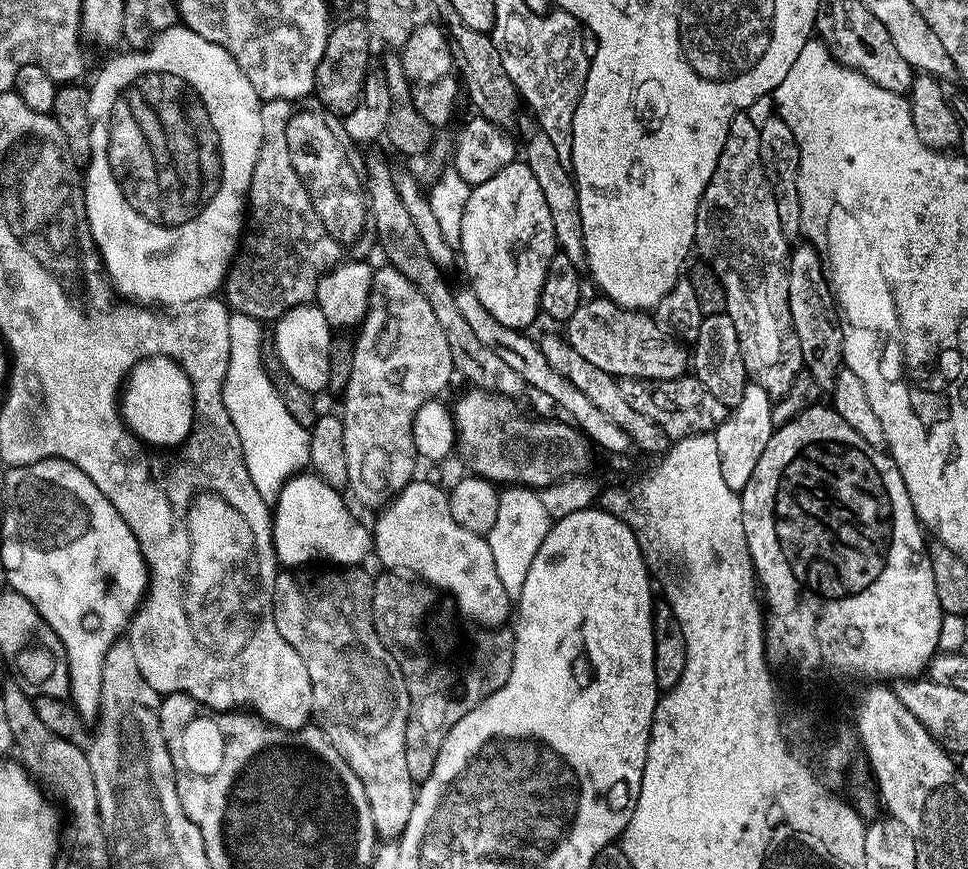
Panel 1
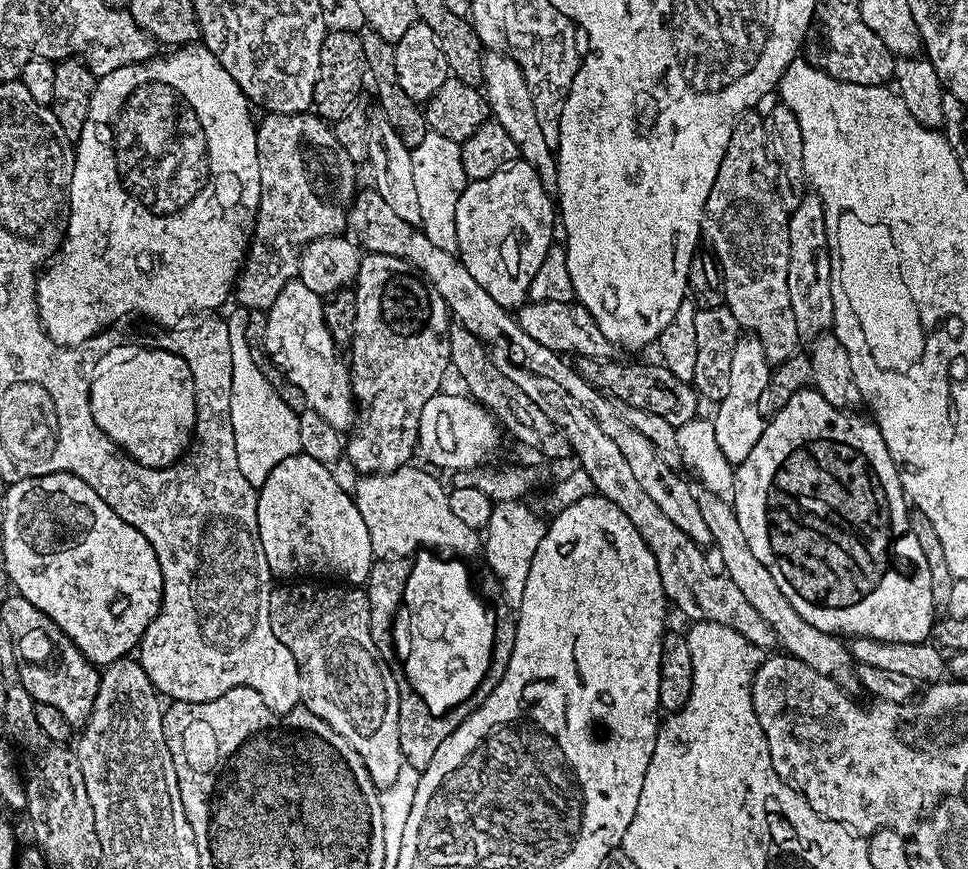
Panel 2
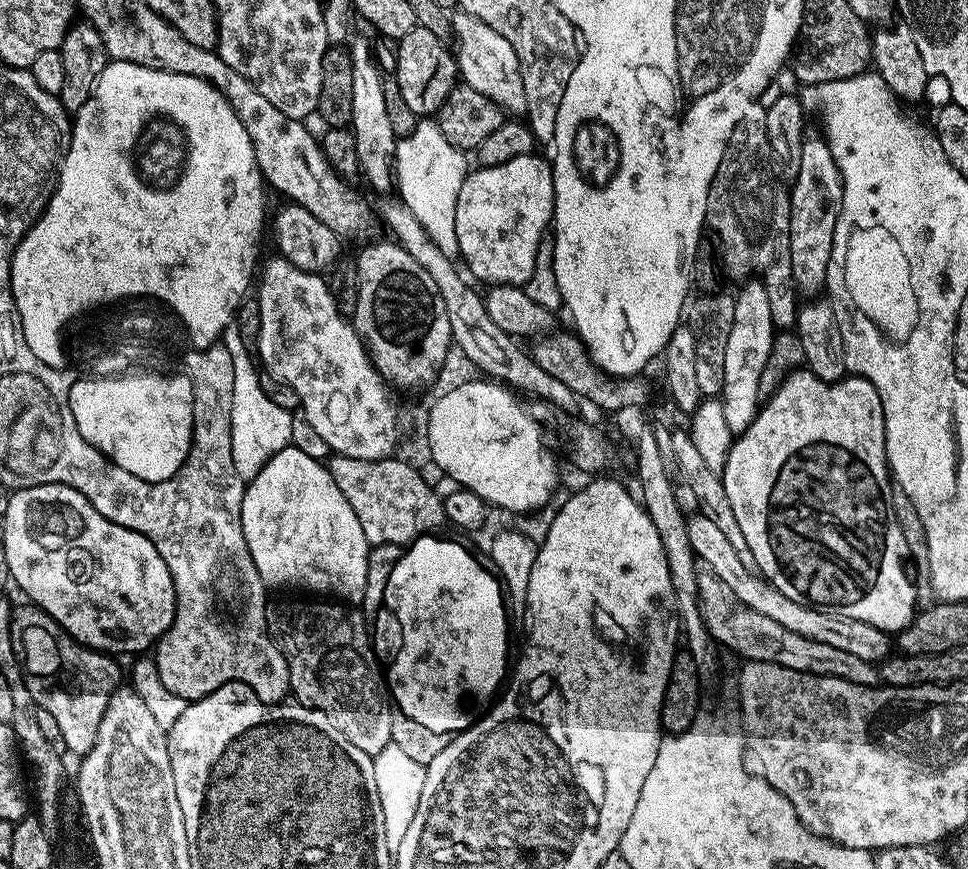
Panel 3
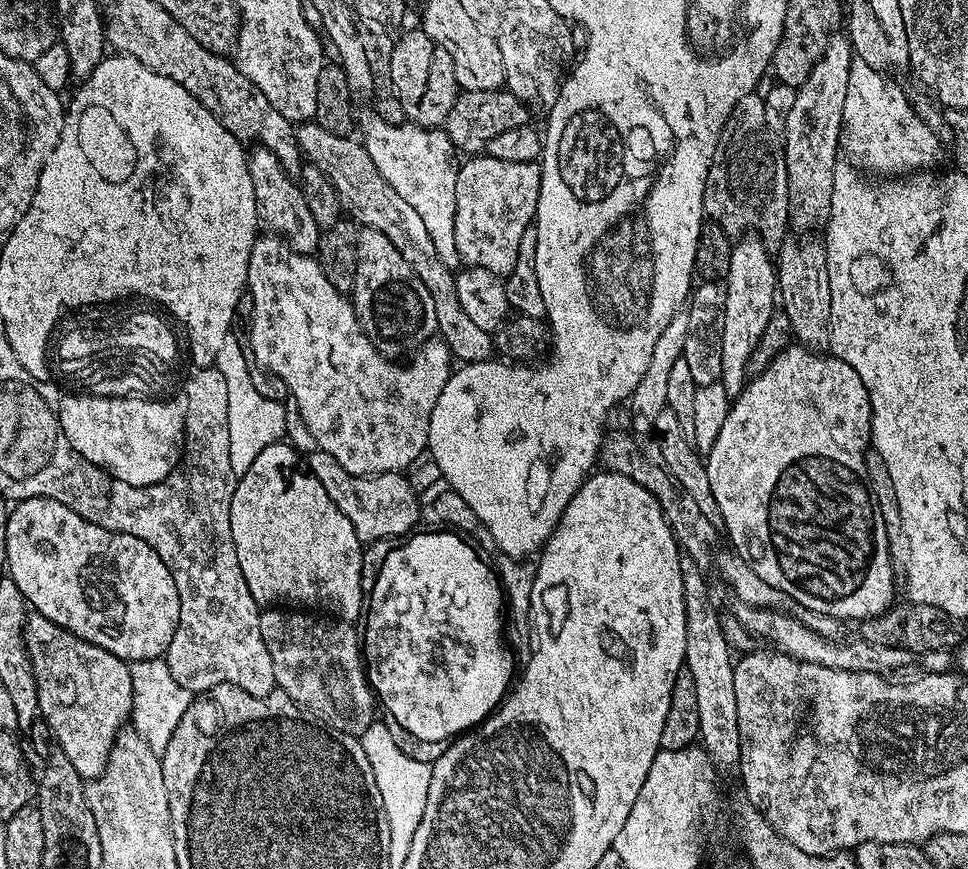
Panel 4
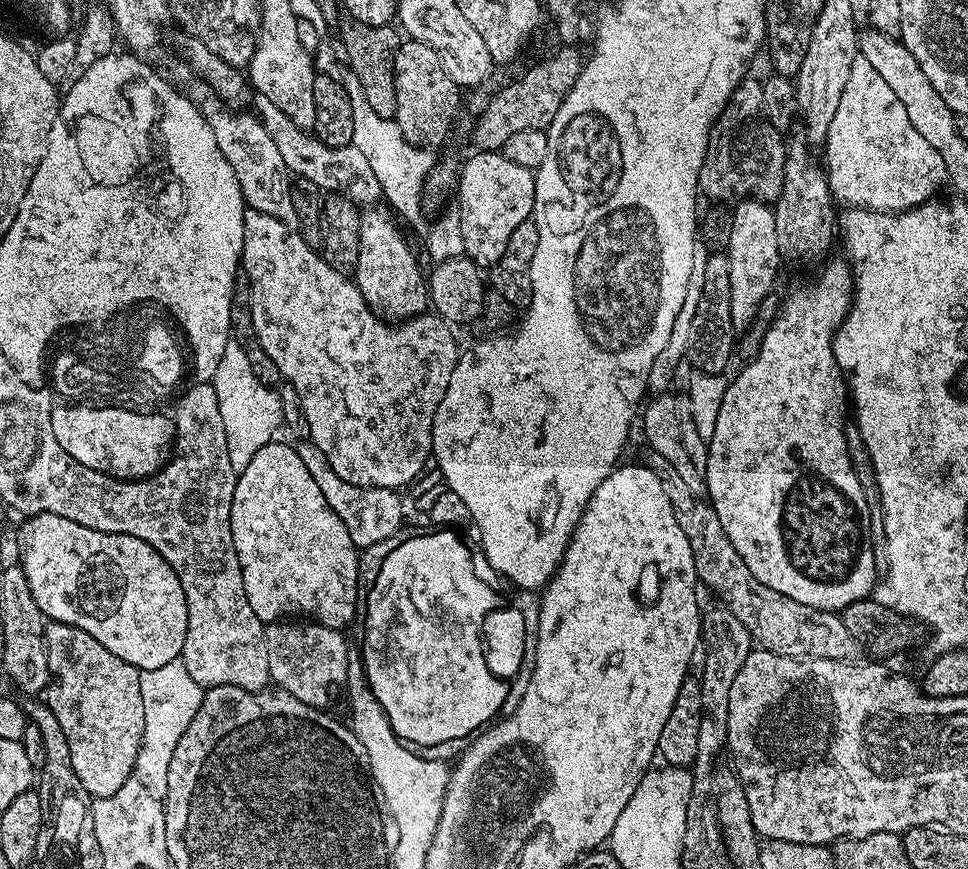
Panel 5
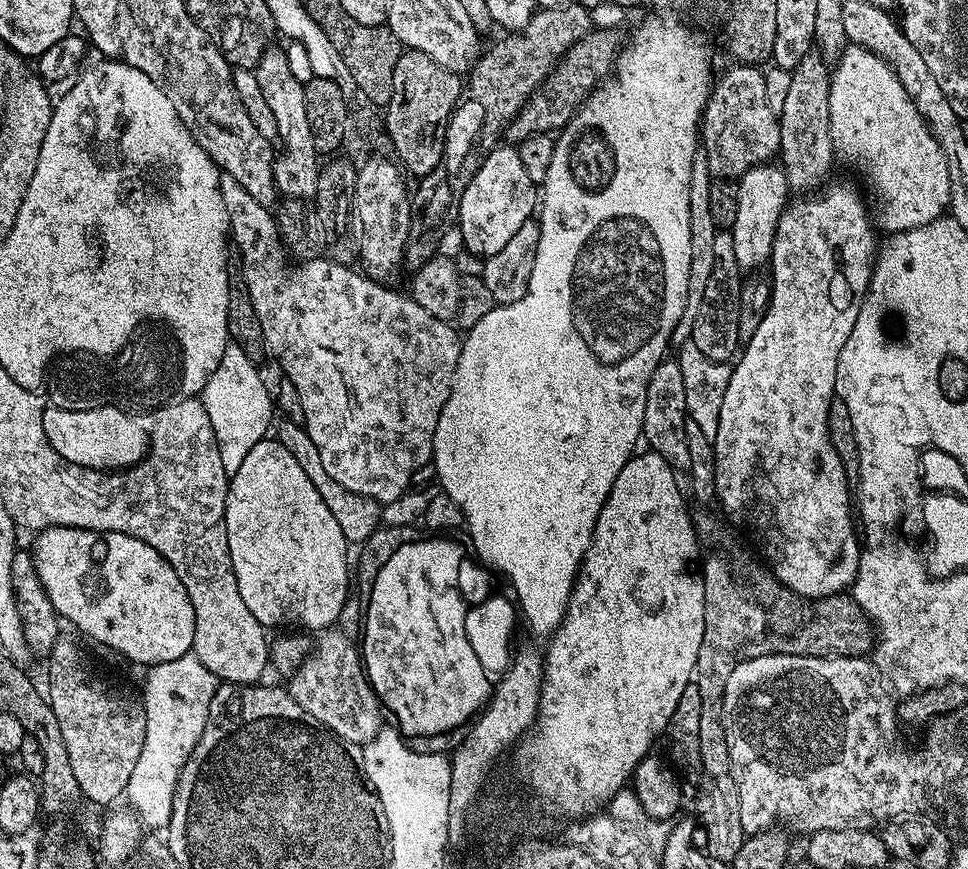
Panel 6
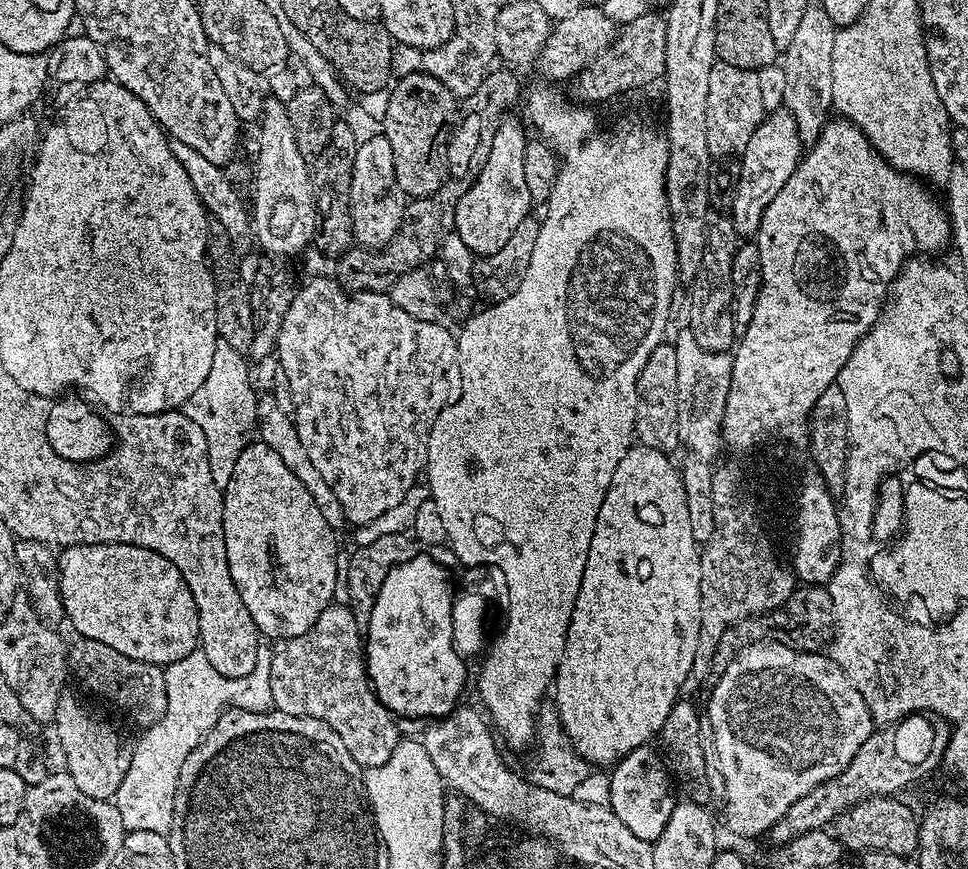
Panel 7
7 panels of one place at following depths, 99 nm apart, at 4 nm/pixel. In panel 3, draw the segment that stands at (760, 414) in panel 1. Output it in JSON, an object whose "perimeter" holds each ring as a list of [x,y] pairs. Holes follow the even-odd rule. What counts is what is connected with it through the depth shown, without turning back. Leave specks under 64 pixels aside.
{"perimeter":[[[752,278],[741,288],[744,289],[735,293],[734,326],[730,326],[730,338],[726,338],[726,366],[724,367],[724,390],[722,393],[726,410],[726,426],[730,426],[733,434],[744,432],[750,426],[750,422],[754,422],[757,411],[761,407],[762,397],[758,390],[758,382],[762,379],[762,366],[766,366],[766,358],[770,358],[774,335],[766,286],[759,279]]]}

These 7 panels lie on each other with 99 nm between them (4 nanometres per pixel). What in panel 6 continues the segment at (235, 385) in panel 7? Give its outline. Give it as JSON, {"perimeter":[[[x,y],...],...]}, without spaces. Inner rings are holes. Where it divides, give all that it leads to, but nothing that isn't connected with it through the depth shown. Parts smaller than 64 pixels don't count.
{"perimeter":[[[229,342],[226,350],[222,350],[222,358],[216,369],[206,382],[202,399],[206,406],[206,414],[210,414],[210,422],[214,426],[214,438],[218,442],[218,450],[222,454],[222,466],[231,474],[242,466],[246,454],[258,446],[269,435],[268,427],[272,424],[274,396],[264,385],[260,377],[257,361],[246,358],[246,350],[242,346]]]}

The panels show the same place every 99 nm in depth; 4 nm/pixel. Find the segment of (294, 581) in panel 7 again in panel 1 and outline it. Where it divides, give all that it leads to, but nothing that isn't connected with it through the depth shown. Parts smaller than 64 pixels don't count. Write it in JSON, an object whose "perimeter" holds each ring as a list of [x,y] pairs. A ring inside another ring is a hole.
{"perimeter":[[[297,474],[284,483],[274,502],[272,541],[277,565],[300,570],[321,560],[324,566],[360,566],[370,552],[370,528],[348,509],[341,493],[315,474]]]}

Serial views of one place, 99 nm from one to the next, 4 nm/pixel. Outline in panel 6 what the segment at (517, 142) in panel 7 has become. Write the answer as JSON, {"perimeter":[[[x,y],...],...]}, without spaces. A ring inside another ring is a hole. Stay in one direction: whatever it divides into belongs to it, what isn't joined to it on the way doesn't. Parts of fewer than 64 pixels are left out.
{"perimeter":[[[497,146],[480,162],[480,168],[470,178],[464,193],[460,195],[458,227],[464,247],[470,253],[487,258],[498,254],[506,242],[510,242],[522,222],[533,219],[538,208],[538,188],[533,184],[522,158],[518,158],[516,148]]]}

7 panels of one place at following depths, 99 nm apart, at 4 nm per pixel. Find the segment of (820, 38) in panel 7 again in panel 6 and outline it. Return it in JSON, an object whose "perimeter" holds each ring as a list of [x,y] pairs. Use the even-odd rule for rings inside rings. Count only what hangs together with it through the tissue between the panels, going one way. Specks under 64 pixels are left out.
{"perimeter":[[[808,54],[792,72],[786,103],[778,114],[780,122],[779,167],[784,169],[789,189],[796,194],[812,194],[825,183],[834,165],[828,109],[829,65],[819,55]]]}

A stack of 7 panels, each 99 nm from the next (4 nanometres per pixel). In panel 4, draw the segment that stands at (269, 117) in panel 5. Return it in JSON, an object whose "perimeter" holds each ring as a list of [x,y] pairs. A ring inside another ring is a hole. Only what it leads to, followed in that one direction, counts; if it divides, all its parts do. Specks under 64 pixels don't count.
{"perimeter":[[[315,122],[297,123],[295,129],[301,157],[325,172],[337,192],[343,215],[351,218],[357,225],[386,234],[386,238],[394,242],[394,250],[398,250],[398,254],[406,258],[410,270],[414,270],[414,274],[422,278],[426,290],[430,290],[434,298],[439,339],[447,344],[453,357],[460,362],[493,359],[493,333],[470,322],[466,310],[462,310],[462,302],[458,302],[453,269],[448,268],[442,258],[438,258],[438,250],[434,250],[434,241],[430,239],[422,217],[414,211],[410,202],[406,202],[406,198],[402,198],[402,194],[398,194],[398,190],[394,190],[394,186],[390,186],[390,182],[386,182],[386,178],[382,178],[382,174],[378,174],[378,166],[374,166],[374,158],[370,158],[363,143],[359,139],[330,134],[330,130],[322,130],[322,126]]]}

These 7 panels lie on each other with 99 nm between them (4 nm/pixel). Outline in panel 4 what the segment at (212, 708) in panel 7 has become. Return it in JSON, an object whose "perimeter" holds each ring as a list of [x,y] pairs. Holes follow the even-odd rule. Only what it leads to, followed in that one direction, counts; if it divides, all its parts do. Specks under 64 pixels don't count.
{"perimeter":[[[167,659],[134,660],[128,664],[128,669],[132,687],[131,725],[155,752],[167,753],[174,730],[194,699],[194,693],[186,690],[186,686],[180,686],[174,674],[170,674]]]}

